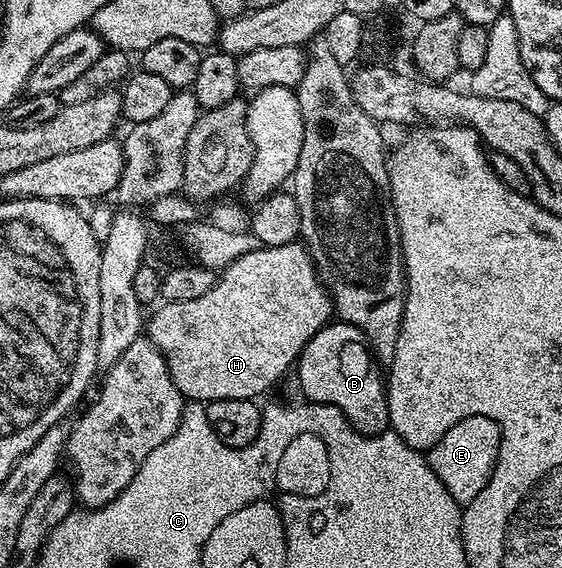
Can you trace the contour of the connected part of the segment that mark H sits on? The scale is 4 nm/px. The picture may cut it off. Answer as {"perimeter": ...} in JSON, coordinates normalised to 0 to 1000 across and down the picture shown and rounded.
{"perimeter":[[[534,426],[464,433],[448,445],[431,447],[386,484],[384,500],[359,523],[283,539],[265,563],[262,558],[260,595],[288,623],[310,680],[317,680],[320,695],[335,708],[463,701],[511,658],[518,641],[521,646],[532,636],[541,606],[594,556],[585,509],[564,486],[555,449]]]}

